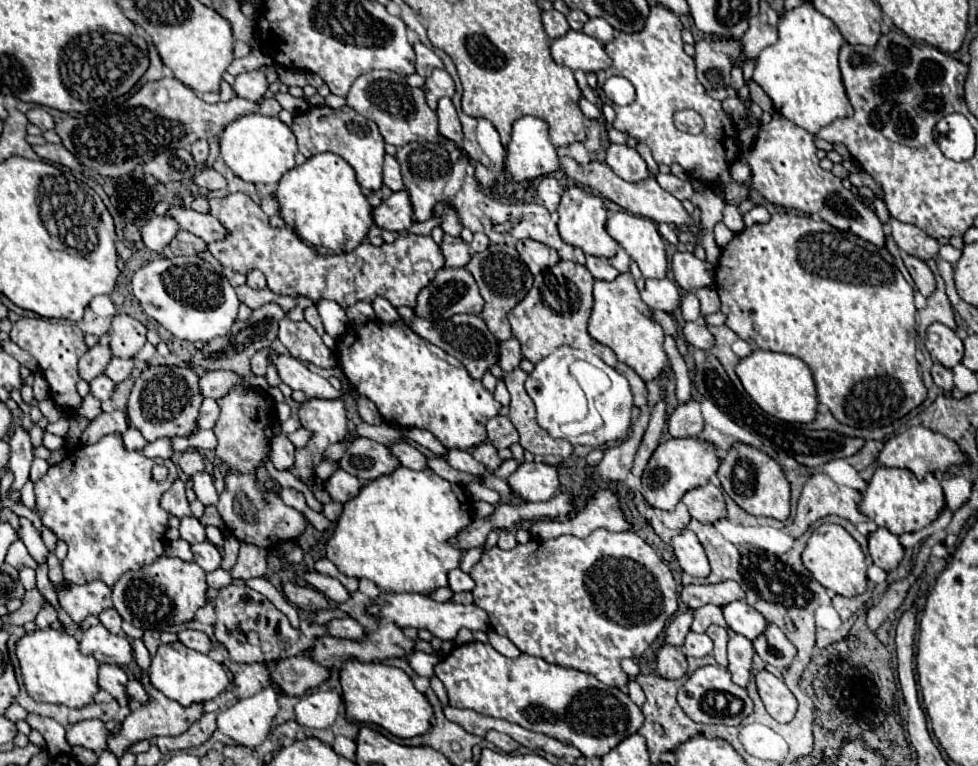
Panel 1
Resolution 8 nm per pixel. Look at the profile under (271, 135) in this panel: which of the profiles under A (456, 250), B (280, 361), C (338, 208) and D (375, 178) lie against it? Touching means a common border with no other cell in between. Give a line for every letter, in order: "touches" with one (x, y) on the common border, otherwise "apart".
A: apart
B: apart
C: touches (285, 173)
D: touches (295, 138)

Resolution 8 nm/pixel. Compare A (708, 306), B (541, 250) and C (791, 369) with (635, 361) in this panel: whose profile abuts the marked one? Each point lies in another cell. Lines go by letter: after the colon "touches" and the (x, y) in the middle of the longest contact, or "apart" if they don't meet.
A: apart
B: apart
C: apart

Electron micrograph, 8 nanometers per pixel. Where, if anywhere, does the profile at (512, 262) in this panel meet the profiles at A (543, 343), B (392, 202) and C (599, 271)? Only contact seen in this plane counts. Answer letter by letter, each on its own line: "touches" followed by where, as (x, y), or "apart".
A: touches (515, 305)
B: apart
C: apart

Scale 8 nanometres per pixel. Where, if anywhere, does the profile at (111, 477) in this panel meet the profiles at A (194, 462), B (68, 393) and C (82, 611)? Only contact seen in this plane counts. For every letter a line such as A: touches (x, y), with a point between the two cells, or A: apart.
A: touches (177, 467)
B: apart
C: touches (89, 582)

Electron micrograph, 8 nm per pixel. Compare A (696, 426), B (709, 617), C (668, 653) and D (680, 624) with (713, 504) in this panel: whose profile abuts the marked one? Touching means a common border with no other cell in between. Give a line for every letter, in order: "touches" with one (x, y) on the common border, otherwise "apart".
A: apart
B: apart
C: apart
D: apart

